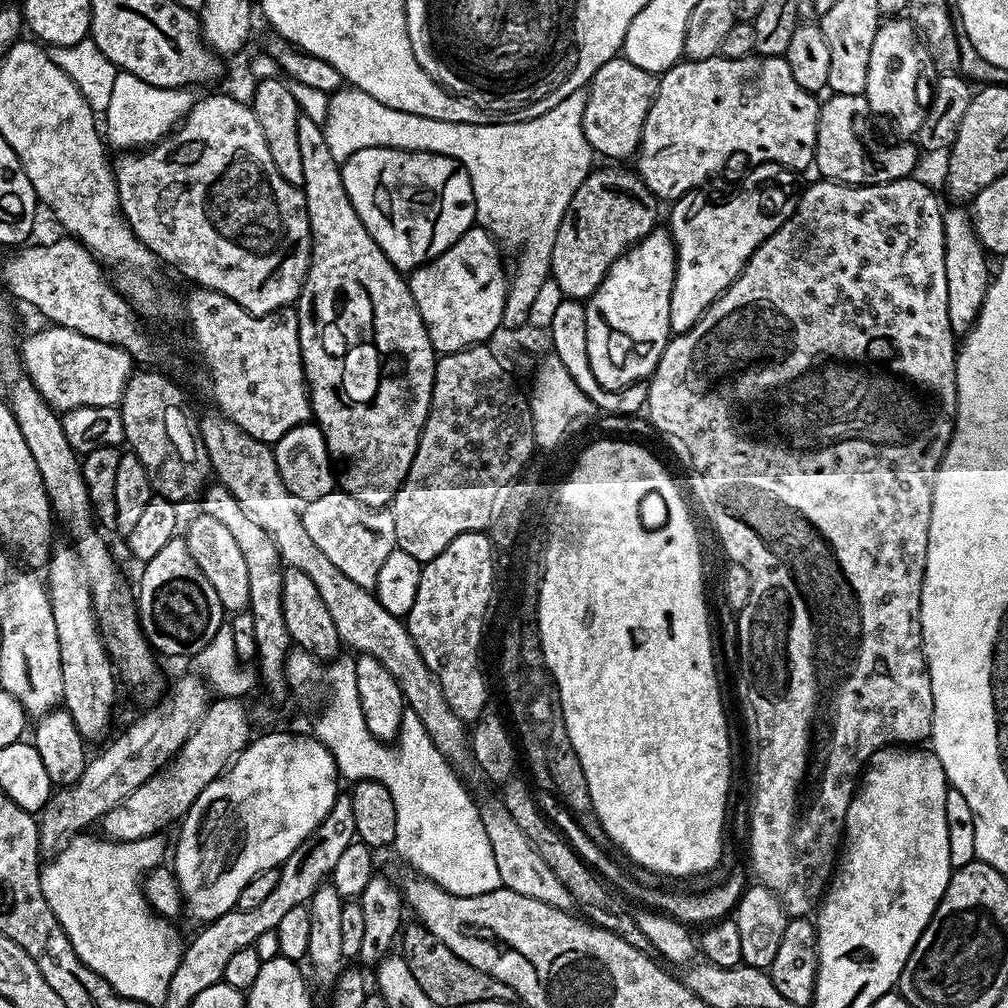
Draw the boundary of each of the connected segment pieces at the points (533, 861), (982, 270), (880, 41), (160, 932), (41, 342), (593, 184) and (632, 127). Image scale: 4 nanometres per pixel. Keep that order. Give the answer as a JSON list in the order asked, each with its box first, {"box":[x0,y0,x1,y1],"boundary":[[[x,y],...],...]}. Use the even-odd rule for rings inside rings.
[{"box":[478,796,574,909],"boundary":[[[488,796],[484,801],[482,799],[479,801],[478,807],[480,821],[486,830],[486,836],[490,838],[490,850],[494,850],[494,862],[498,865],[501,885],[514,890],[514,894],[526,894],[526,898],[538,898],[538,902],[546,902],[546,906],[571,909],[574,897],[570,894],[570,890],[566,890],[566,886],[558,882],[558,874],[554,874],[554,870],[550,870],[550,866],[542,862],[542,854],[538,854],[538,850],[534,850],[526,834],[522,834],[518,822],[514,822],[510,810],[506,810],[503,801]]]},{"box":[944,206,990,334],"boundary":[[[952,206],[956,208],[947,209],[944,212],[944,261],[946,262],[946,290],[948,293],[946,294],[946,302],[948,303],[948,313],[950,314],[950,326],[952,327],[953,333],[956,334],[966,334],[972,328],[972,323],[978,318],[978,314],[982,310],[982,302],[986,298],[986,290],[988,289],[990,283],[990,272],[988,276],[988,260],[989,257],[986,255],[986,249],[980,245],[980,238],[976,235],[975,230],[972,229],[972,217],[969,215],[967,211],[964,212],[963,207],[960,206]]]},{"box":[864,18,924,140],"boundary":[[[906,18],[883,21],[874,38],[864,95],[874,112],[894,120],[901,134],[899,137],[904,140],[915,137],[923,120],[923,107],[912,104],[916,100],[922,66],[924,67],[924,60],[911,21]]]},{"box":[40,834,182,1006],"boundary":[[[89,834],[69,836],[66,843],[51,857],[52,860],[40,869],[40,885],[46,902],[50,902],[50,910],[58,918],[62,930],[70,938],[78,958],[94,970],[120,996],[138,1002],[146,1002],[149,1006],[163,1005],[170,978],[174,978],[174,970],[178,970],[182,940],[171,928],[169,921],[157,916],[144,896],[144,877],[154,868],[161,867],[159,835],[147,836],[141,840],[95,840]]]},{"box":[19,327,134,413],"boundary":[[[44,327],[48,328],[25,338],[19,357],[38,394],[61,413],[72,408],[115,409],[132,377],[134,357],[126,349],[84,337],[69,328]]]},{"box":[550,166,658,301],"boundary":[[[624,166],[608,167],[612,168],[597,167],[581,182],[554,238],[550,276],[569,300],[587,301],[606,278],[612,263],[658,224],[656,195],[635,171],[627,172]]]},{"box":[582,55,657,162],"boundary":[[[623,55],[615,56],[592,75],[592,83],[586,89],[588,97],[582,126],[586,142],[590,142],[597,157],[609,156],[612,162],[624,162],[627,156],[628,159],[635,157],[657,83],[653,73],[642,70],[642,66],[634,66],[634,62],[625,60]]]}]

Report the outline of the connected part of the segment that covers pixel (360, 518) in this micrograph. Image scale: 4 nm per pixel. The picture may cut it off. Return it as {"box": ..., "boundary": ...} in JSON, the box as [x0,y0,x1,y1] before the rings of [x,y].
{"box":[300,490,397,589],"boundary":[[[333,490],[330,494],[322,494],[322,498],[307,501],[300,517],[306,526],[306,534],[314,538],[318,550],[322,550],[346,578],[358,582],[363,588],[375,589],[382,562],[397,551],[394,518],[387,507],[371,508],[348,492]]]}

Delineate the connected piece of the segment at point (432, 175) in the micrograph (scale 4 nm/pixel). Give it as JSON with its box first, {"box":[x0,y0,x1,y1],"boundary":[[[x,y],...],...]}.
{"box":[340,148,476,270],"boundary":[[[367,148],[343,161],[340,173],[358,218],[395,268],[411,270],[440,256],[476,219],[470,178],[449,156]]]}

